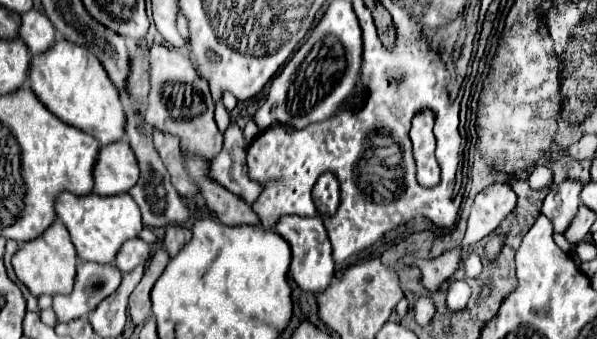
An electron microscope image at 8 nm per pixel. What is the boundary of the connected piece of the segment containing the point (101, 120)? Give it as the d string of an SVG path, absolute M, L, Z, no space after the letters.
M56 39L46 51L32 57L28 71L30 89L36 97L68 125L78 127L84 133L96 137L102 145L120 141L124 137L124 107L116 87L108 79L108 73L100 61L86 47L68 39Z

